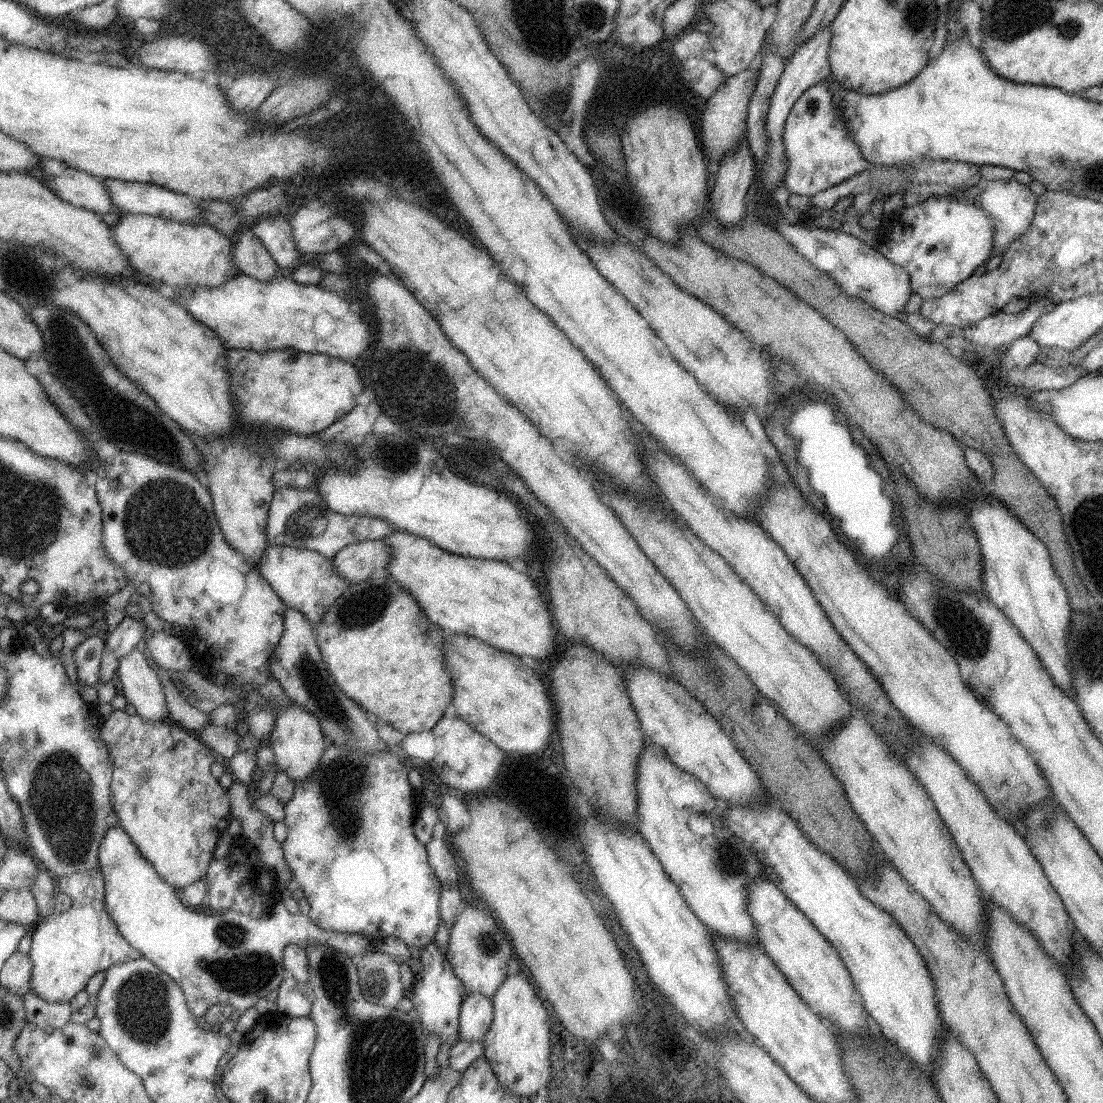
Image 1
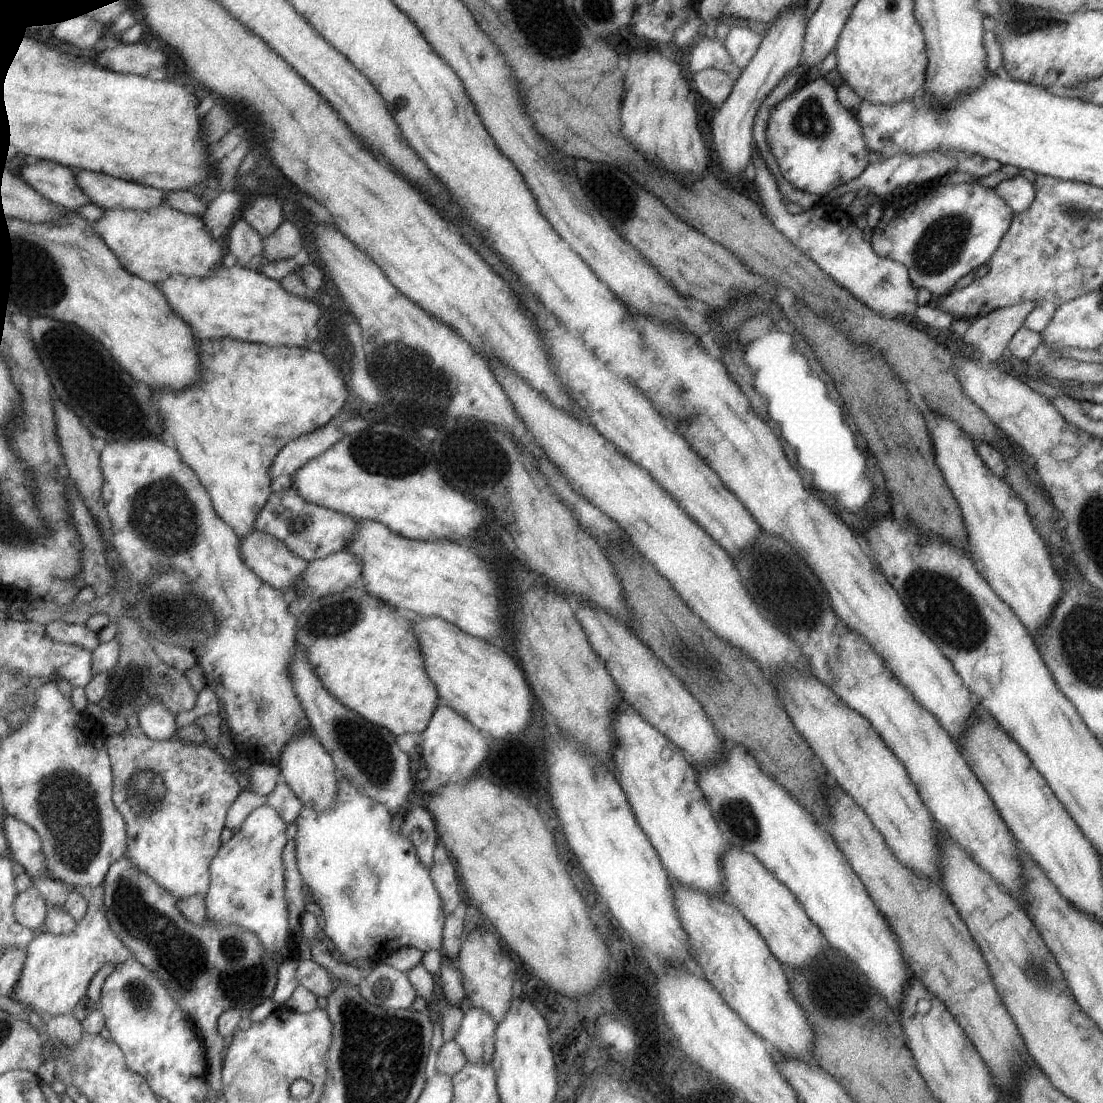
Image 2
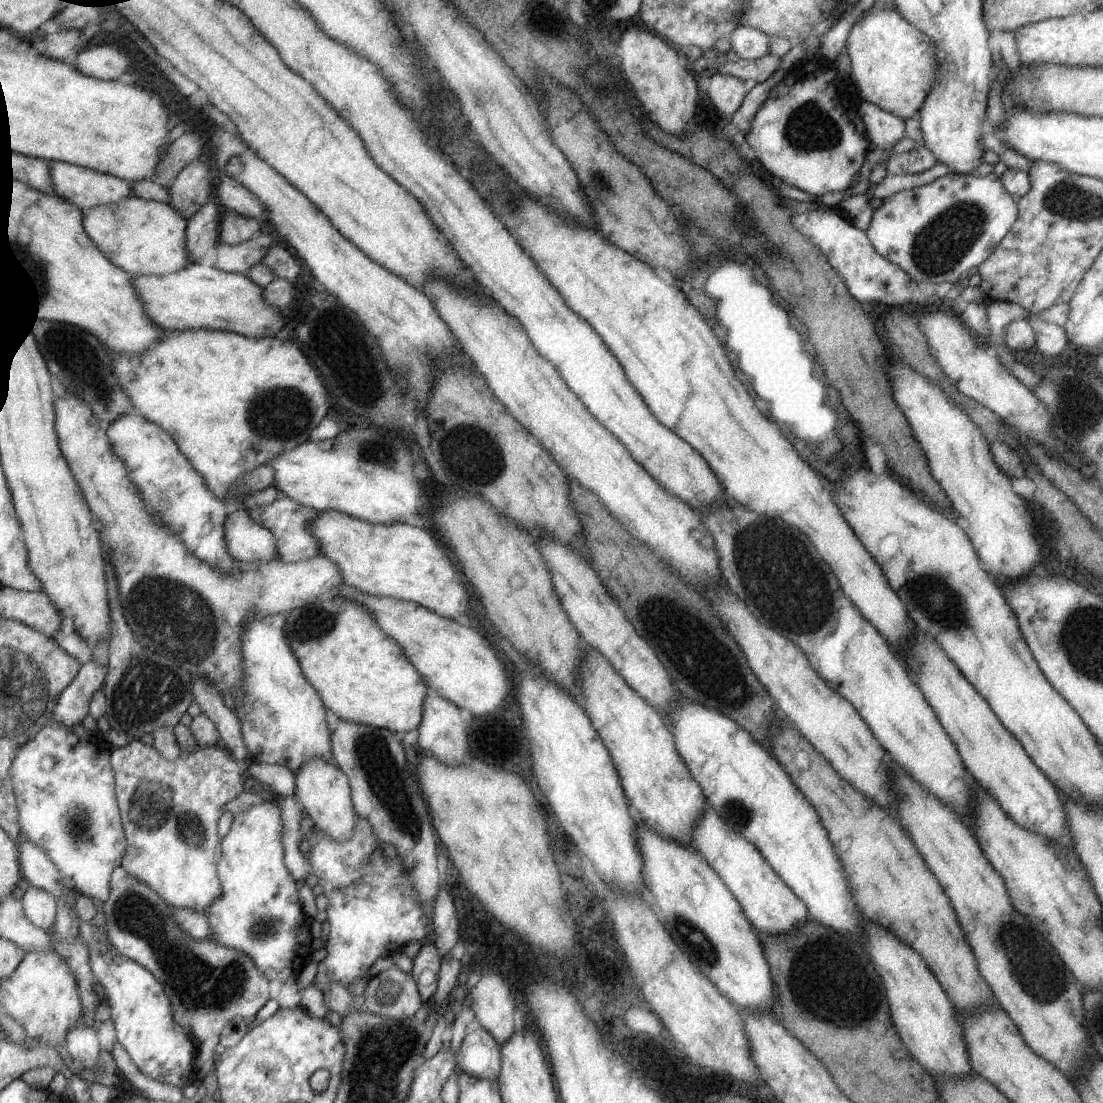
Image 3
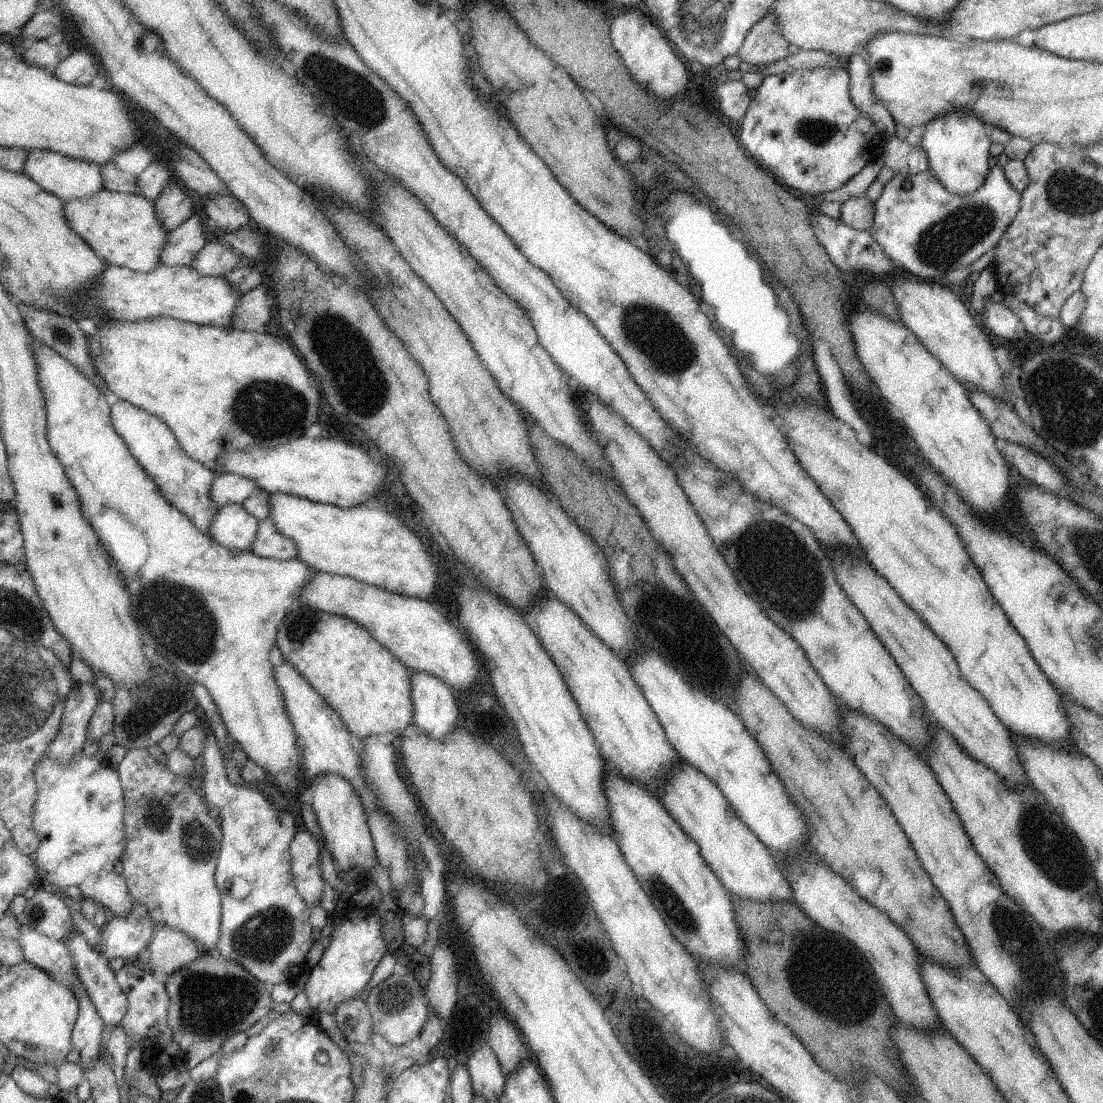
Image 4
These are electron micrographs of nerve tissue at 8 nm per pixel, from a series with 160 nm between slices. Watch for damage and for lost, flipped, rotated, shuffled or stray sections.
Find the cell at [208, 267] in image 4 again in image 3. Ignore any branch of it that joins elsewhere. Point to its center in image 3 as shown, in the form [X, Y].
[237, 259]

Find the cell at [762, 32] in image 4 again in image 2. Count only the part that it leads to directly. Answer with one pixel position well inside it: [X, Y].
[742, 44]

